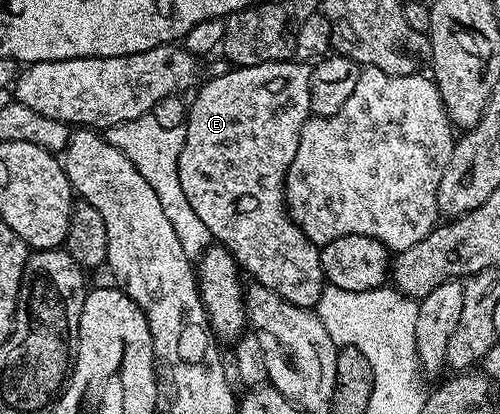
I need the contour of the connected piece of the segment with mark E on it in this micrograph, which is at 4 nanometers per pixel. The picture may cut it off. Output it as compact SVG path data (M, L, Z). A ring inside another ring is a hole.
M290 58L287 60L276 60L275 62L263 62L259 66L247 66L246 68L233 66L230 72L222 77L206 79L203 83L205 85L201 89L199 89L200 87L196 89L196 92L198 91L197 97L194 98L193 104L191 100L187 108L184 122L186 137L183 139L182 152L178 158L178 172L180 185L183 186L183 192L187 196L187 200L191 202L191 207L196 214L199 214L200 221L203 222L210 232L212 239L220 247L233 253L238 265L246 273L249 271L257 279L254 281L260 287L279 294L279 298L283 298L295 306L313 310L316 309L319 298L327 286L327 281L323 274L323 266L321 265L321 249L318 245L311 243L307 238L307 234L303 234L303 230L293 221L293 217L289 215L289 210L285 206L285 172L295 158L295 150L299 150L299 138L301 137L303 126L311 118L309 106L310 75L311 68L308 63L298 62L296 59Z

